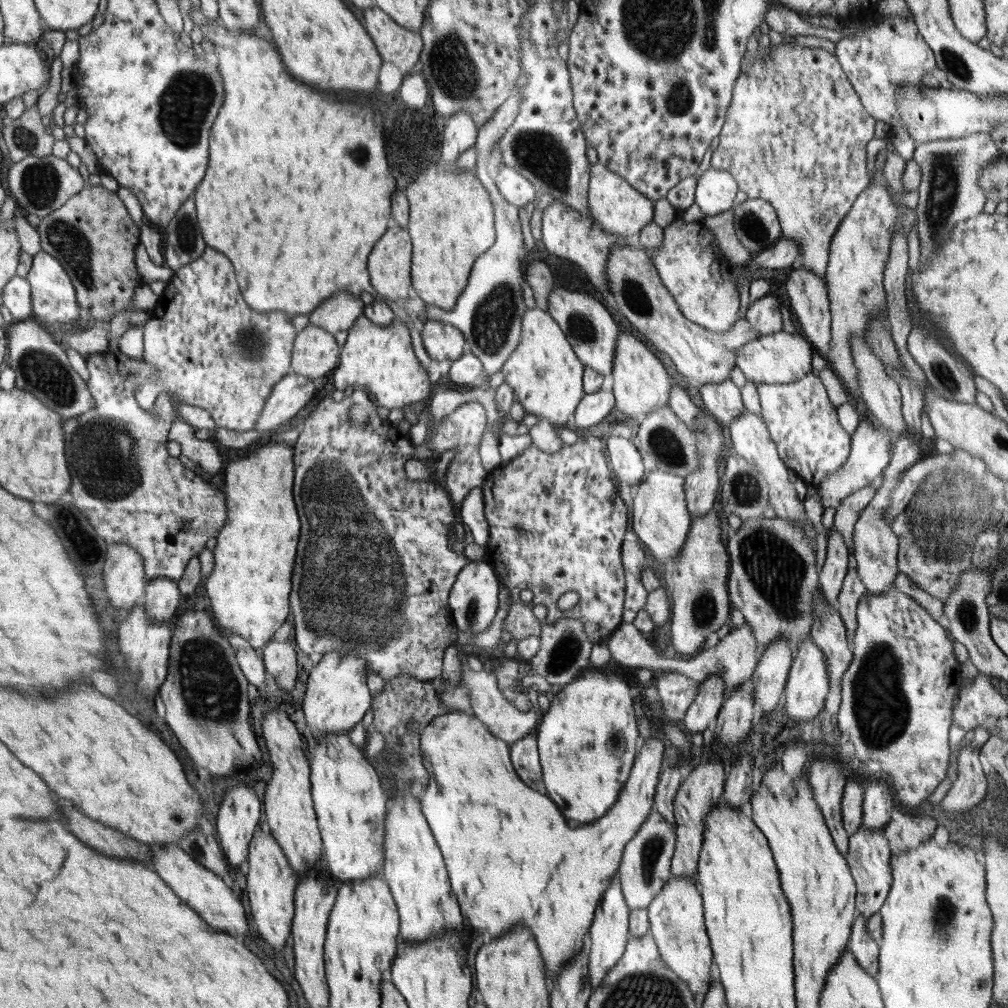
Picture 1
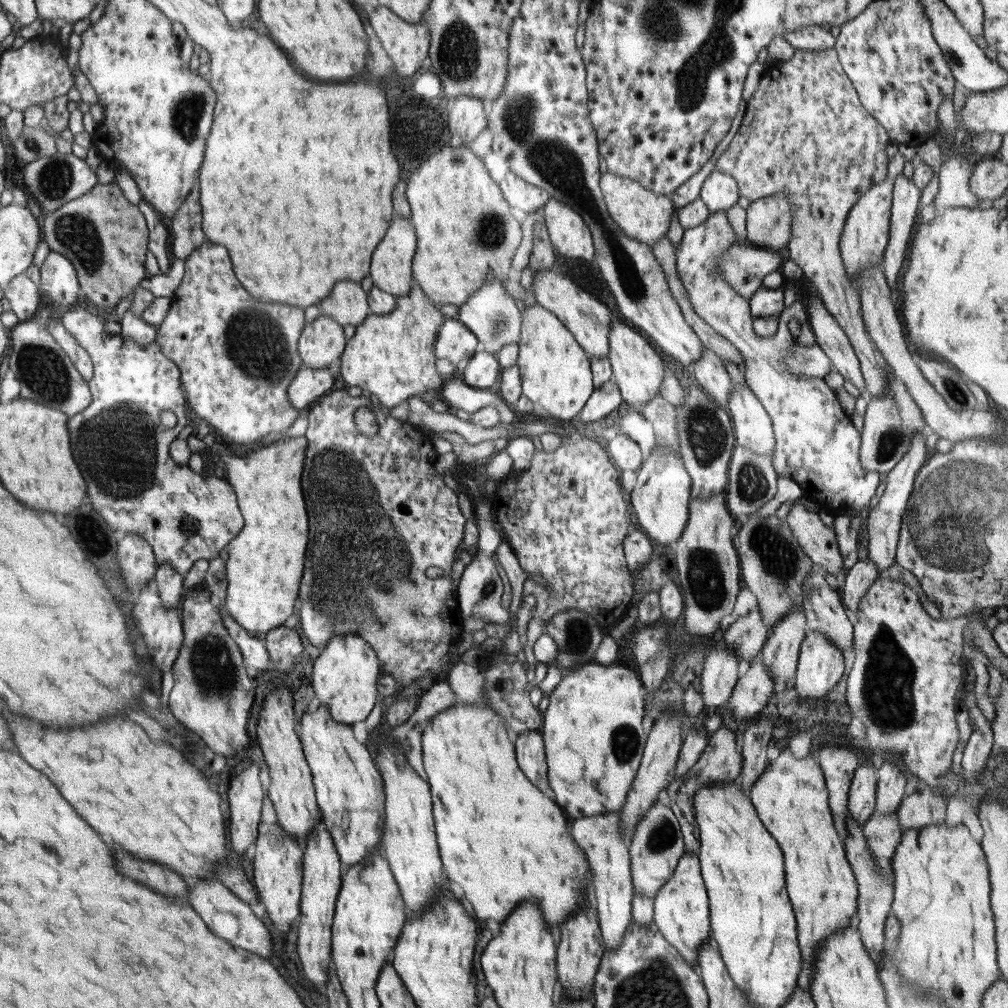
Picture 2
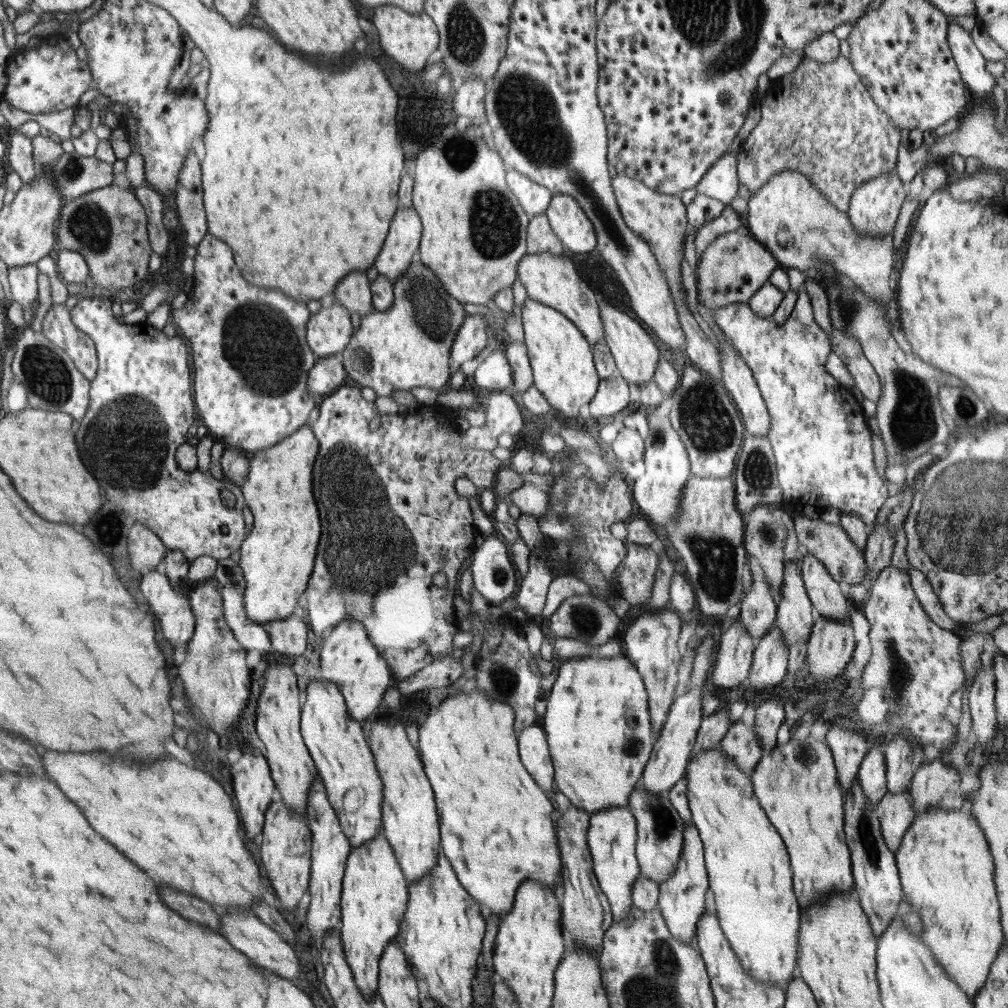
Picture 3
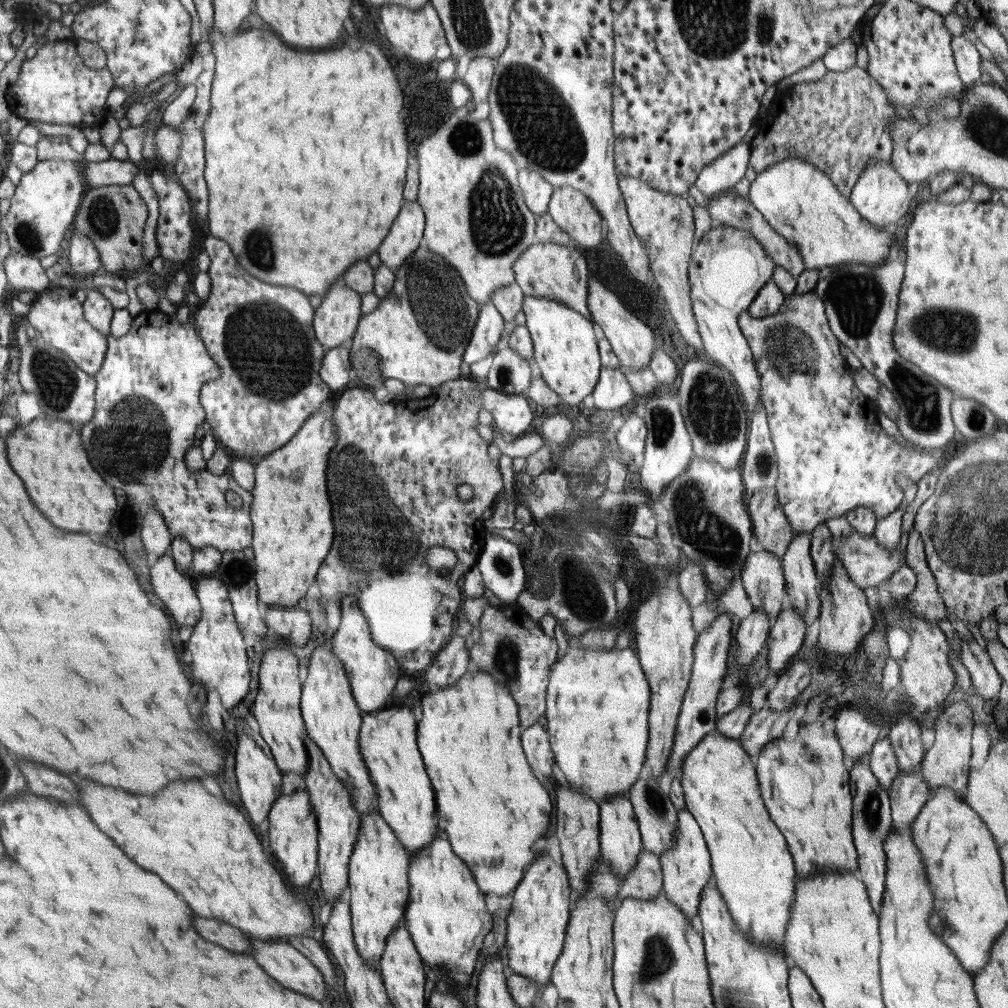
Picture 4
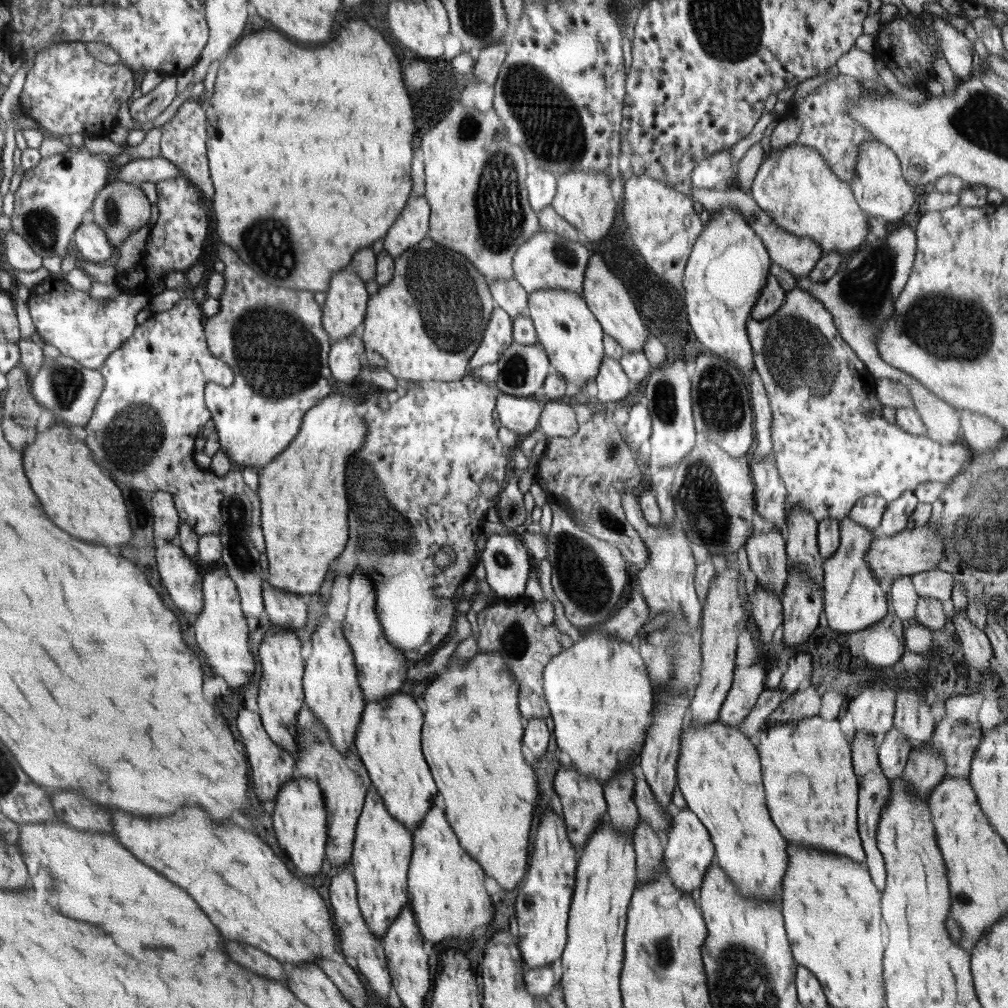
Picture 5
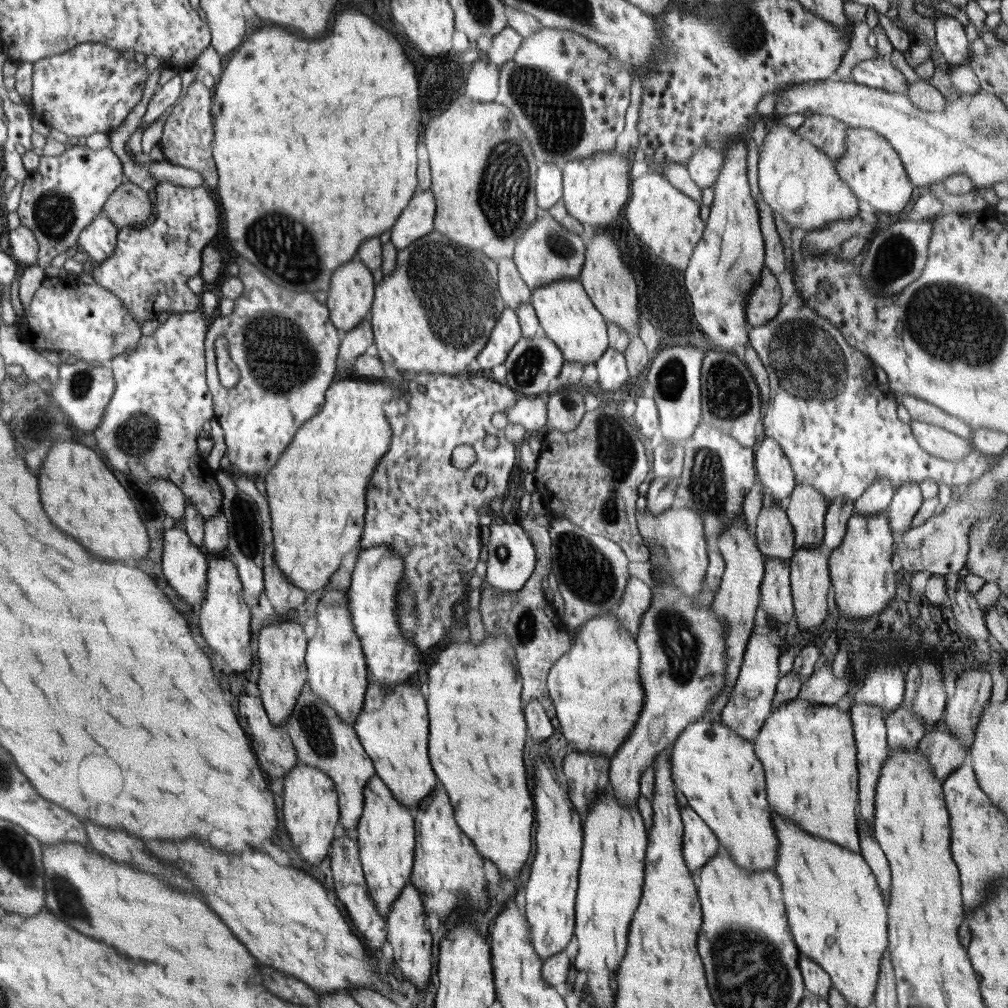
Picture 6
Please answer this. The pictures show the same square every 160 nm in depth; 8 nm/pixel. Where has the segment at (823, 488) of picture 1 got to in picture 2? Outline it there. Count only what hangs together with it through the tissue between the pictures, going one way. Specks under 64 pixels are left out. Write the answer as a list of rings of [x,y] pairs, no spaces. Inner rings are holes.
[[[877,352],[876,358],[883,368],[890,373],[887,391],[881,397],[869,399],[866,413],[864,415],[864,429],[861,433],[861,445],[859,459],[867,471],[890,472],[910,450],[911,440],[915,432],[926,431],[926,436],[933,431],[927,425],[921,408],[916,404],[912,395],[908,392],[906,385],[898,379],[889,362]]]

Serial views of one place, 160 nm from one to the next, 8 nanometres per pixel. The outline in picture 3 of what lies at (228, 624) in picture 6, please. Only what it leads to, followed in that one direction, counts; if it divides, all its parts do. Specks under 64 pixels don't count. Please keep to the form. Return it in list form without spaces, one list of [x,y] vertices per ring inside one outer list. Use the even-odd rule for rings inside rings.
[[[200,584],[200,588],[196,587],[190,595],[190,600],[196,627],[193,639],[188,643],[186,660],[178,668],[178,676],[184,682],[186,696],[192,700],[190,704],[202,712],[204,722],[208,722],[214,732],[228,734],[236,726],[236,720],[246,706],[250,692],[246,650],[236,642],[232,630],[228,628],[222,612],[222,598],[214,588]]]

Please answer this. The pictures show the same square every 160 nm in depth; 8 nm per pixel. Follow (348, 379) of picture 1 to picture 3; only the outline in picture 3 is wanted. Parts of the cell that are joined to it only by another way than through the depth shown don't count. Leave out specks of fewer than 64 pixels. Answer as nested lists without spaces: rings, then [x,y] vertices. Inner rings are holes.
[[[416,256],[416,260],[411,260],[410,266],[406,268],[406,270],[402,273],[402,276],[394,282],[393,303],[390,305],[390,308],[384,311],[374,310],[372,313],[366,314],[366,316],[361,318],[361,323],[360,326],[358,326],[358,330],[353,332],[348,346],[345,346],[345,349],[343,350],[343,367],[345,368],[347,375],[350,376],[354,382],[361,384],[362,387],[368,386],[368,388],[373,388],[377,396],[392,397],[393,390],[410,391],[411,388],[418,387],[434,388],[434,390],[439,390],[440,393],[445,391],[448,388],[451,376],[450,366],[448,365],[451,357],[451,348],[454,344],[457,330],[462,328],[463,320],[466,320],[467,317],[462,305],[463,304],[460,304],[459,300],[456,300],[454,296],[452,296],[450,292],[443,287],[443,284],[437,279],[434,272],[432,272],[425,264],[422,264],[422,261],[418,260],[418,256]]]

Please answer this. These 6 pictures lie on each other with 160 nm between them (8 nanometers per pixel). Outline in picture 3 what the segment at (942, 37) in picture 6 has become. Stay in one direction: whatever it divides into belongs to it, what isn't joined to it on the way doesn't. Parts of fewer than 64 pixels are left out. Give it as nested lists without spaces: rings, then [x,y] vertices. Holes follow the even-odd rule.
[[[948,22],[946,40],[965,86],[974,94],[991,94],[998,80],[986,71],[987,61],[976,48],[971,34],[962,26]]]

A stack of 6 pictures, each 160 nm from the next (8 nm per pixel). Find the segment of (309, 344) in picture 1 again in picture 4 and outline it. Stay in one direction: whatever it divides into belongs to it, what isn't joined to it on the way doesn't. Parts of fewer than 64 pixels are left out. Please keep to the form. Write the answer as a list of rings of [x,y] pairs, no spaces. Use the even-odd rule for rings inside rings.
[[[340,275],[325,292],[320,307],[315,310],[313,327],[318,342],[327,349],[336,348],[352,338],[361,319],[360,295],[347,287]]]

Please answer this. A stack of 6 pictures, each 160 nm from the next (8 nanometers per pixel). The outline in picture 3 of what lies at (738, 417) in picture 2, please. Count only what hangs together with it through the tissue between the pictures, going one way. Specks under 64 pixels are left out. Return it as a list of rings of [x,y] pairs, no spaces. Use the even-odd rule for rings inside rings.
[[[721,343],[724,354],[721,359],[721,383],[731,396],[745,424],[744,438],[747,436],[765,436],[770,428],[770,415],[762,398],[753,372],[746,361],[740,357],[740,351],[727,343]]]

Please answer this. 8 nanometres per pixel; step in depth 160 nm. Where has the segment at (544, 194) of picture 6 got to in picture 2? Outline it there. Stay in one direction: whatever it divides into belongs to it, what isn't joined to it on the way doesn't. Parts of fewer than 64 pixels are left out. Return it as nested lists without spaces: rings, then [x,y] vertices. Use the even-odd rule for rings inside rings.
[[[512,172],[506,174],[506,180],[500,182],[500,188],[506,202],[510,202],[514,208],[520,208],[524,212],[542,211],[543,206],[551,197],[542,188],[516,178]]]

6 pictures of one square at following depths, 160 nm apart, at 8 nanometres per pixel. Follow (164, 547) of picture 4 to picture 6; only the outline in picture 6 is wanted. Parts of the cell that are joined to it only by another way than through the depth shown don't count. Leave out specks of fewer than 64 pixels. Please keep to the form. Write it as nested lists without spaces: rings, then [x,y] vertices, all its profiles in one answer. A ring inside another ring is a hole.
[[[151,478],[149,487],[155,494],[158,504],[162,505],[162,510],[166,516],[172,518],[175,524],[182,523],[185,518],[186,496],[178,485],[166,479]]]

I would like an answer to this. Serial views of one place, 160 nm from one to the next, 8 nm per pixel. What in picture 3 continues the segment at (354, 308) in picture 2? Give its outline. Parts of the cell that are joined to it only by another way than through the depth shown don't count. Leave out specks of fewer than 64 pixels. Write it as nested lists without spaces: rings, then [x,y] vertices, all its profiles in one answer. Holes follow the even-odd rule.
[[[366,272],[348,273],[348,276],[341,278],[334,291],[335,300],[342,303],[351,314],[357,313],[362,318],[374,311],[371,282],[368,281]]]

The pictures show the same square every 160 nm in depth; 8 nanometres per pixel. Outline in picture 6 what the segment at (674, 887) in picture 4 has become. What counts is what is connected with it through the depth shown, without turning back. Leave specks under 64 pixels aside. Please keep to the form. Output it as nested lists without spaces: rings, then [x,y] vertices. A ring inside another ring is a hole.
[[[681,808],[681,819],[684,827],[682,852],[693,874],[717,853],[720,844],[714,831],[693,808]]]

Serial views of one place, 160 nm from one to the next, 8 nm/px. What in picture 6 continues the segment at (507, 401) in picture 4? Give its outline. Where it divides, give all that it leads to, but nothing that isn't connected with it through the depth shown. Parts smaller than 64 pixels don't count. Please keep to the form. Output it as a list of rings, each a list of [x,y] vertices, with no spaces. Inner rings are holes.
[[[518,395],[516,404],[506,412],[510,423],[524,426],[528,433],[540,430],[547,424],[547,406],[539,395]]]

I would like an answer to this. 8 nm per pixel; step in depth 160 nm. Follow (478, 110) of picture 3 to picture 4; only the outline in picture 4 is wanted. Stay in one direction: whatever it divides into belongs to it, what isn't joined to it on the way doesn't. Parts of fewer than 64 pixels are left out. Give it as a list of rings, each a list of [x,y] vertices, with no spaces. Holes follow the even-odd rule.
[[[486,56],[474,58],[470,62],[468,71],[460,80],[470,90],[472,106],[488,99],[495,68],[495,60]]]

